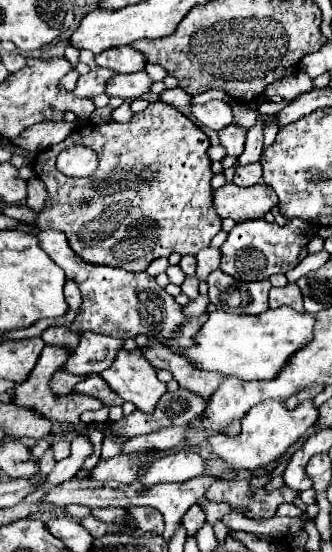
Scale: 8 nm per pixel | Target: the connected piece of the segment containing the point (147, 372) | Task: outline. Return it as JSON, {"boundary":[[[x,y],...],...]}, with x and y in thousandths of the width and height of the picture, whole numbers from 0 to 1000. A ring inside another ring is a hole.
{"boundary":[[[361,636],[331,668],[307,672],[313,690],[349,708],[373,726],[410,734],[428,748],[458,748],[470,730],[500,712],[500,694],[470,683],[470,668],[404,636]]]}

